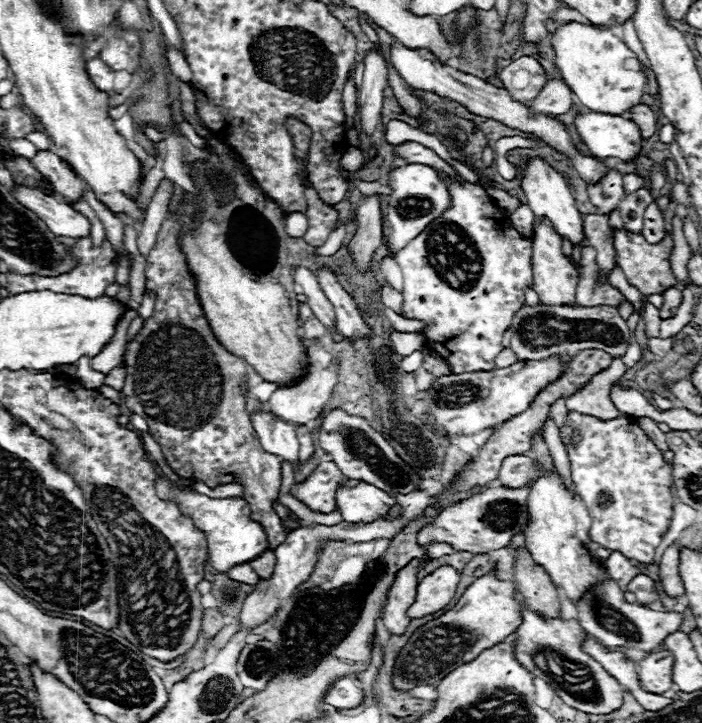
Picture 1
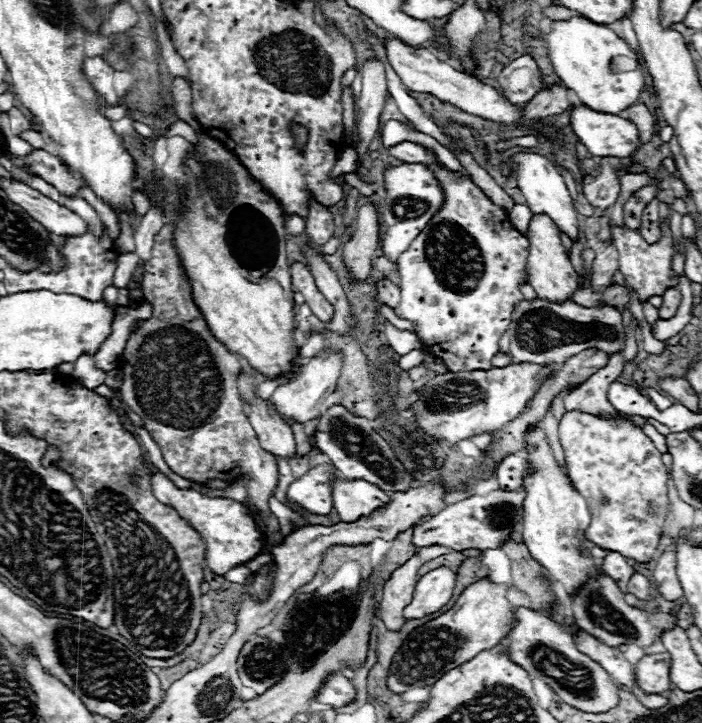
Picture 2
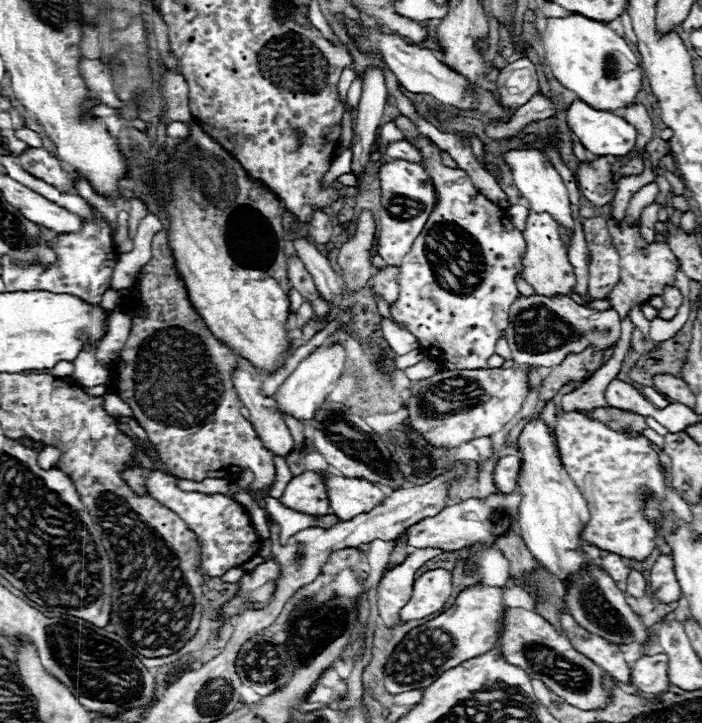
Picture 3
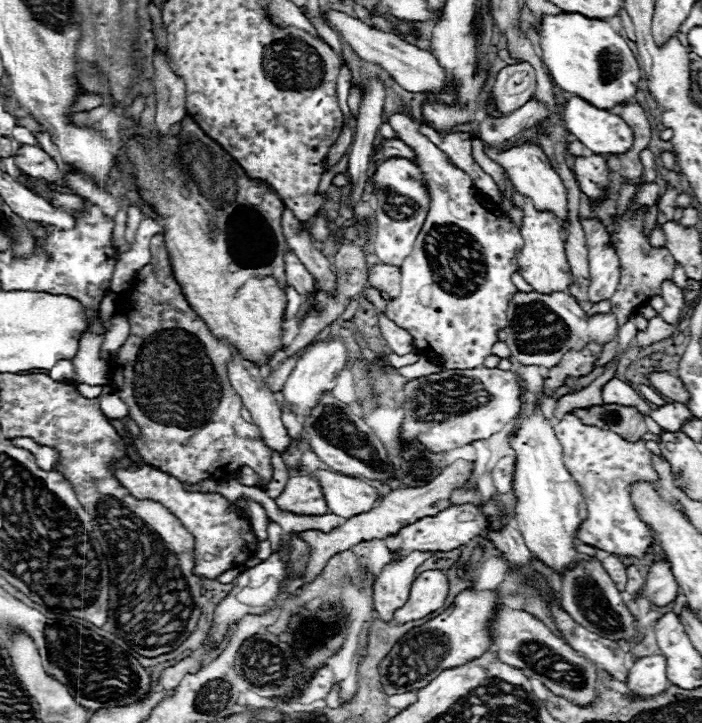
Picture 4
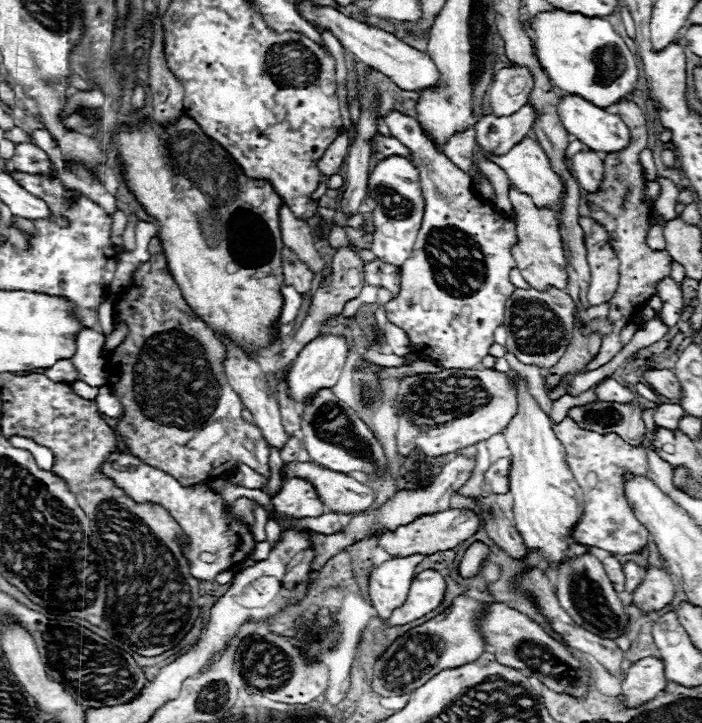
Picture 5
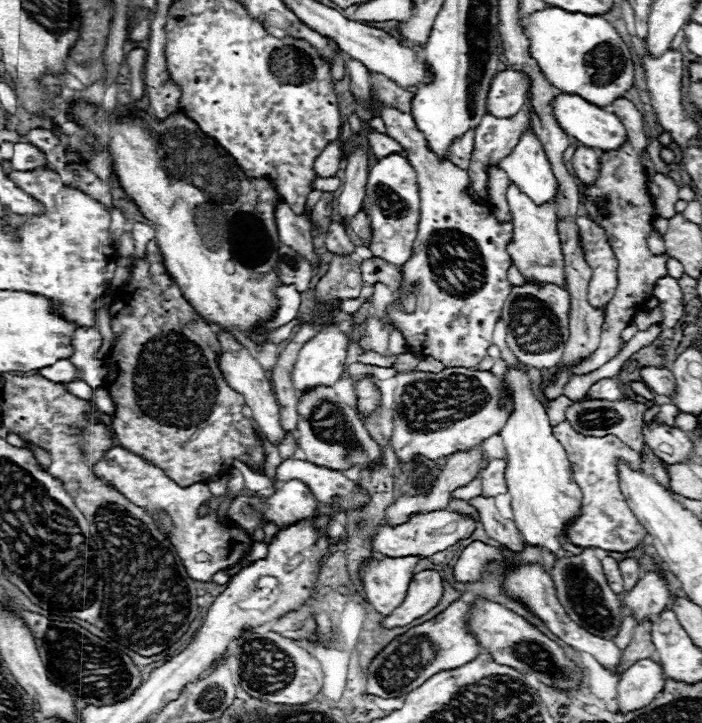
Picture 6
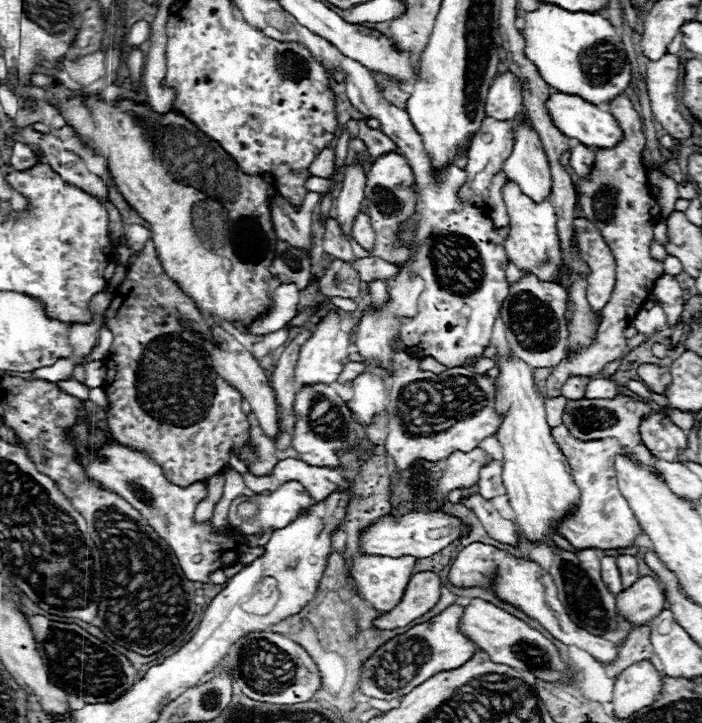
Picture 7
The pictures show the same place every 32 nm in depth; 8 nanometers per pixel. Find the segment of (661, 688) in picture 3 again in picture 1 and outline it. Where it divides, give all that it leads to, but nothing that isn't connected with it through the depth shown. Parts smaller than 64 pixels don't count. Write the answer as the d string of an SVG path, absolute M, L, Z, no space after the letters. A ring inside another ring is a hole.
M670 650L652 652L644 660L638 662L638 678L644 690L652 690L654 694L664 694L672 688L672 666L674 654Z

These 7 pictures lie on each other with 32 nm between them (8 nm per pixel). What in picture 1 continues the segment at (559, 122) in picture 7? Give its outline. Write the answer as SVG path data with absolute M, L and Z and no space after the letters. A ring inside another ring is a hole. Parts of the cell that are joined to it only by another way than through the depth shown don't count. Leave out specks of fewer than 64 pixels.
M580 114L576 128L596 158L620 158L634 162L642 150L640 128L618 114Z

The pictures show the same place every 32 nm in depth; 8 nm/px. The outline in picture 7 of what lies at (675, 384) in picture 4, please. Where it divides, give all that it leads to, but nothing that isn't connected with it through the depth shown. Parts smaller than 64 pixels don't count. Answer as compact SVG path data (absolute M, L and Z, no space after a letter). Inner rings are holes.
M642 364L638 368L638 376L648 386L648 390L652 390L656 394L664 394L668 390L668 386L672 384L672 376L670 376L668 368L660 368L654 364Z

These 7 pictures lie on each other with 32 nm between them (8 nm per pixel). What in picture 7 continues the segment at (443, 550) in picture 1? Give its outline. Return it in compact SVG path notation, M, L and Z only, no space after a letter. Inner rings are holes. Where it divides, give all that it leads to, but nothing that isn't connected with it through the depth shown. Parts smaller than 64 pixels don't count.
M338 528L332 532L332 547L337 552L344 554L344 559L350 562L349 576L354 580L354 586L358 594L378 612L386 614L394 606L400 604L404 590L412 578L412 570L416 564L416 558L412 556L400 556L400 558L388 558L388 556L362 556L362 558L350 558L346 553L346 533Z

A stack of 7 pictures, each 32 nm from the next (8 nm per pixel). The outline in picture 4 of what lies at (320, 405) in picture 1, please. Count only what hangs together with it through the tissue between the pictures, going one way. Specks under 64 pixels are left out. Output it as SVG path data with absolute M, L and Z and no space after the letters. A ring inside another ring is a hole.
M334 338L330 342L320 342L320 344L314 344L296 364L294 372L288 376L286 384L282 386L280 394L282 394L282 400L290 406L292 412L296 412L298 416L310 416L312 408L320 402L322 394L324 392L330 392L334 386L336 386L336 380L340 376L340 372L344 370L346 366L346 346L342 344L342 340Z

